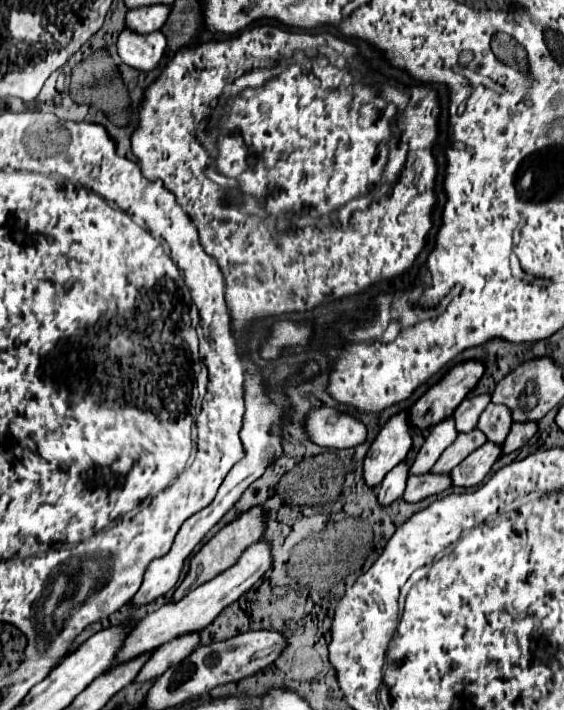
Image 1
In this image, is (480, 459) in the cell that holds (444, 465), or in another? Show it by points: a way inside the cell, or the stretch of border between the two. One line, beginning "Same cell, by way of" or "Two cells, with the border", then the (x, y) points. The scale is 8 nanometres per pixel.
Two cells, with the border (449, 475), (455, 469), (455, 466), (458, 466), (467, 456), (470, 456), (488, 441)

